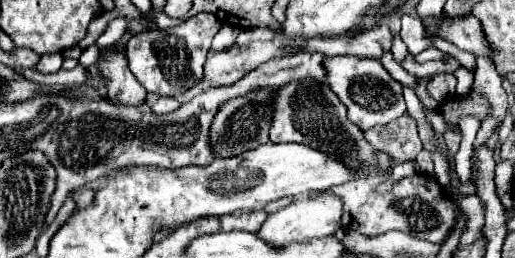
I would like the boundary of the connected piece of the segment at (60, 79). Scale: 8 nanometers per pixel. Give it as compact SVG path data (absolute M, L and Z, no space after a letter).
M76 67L72 71L64 71L60 69L58 73L52 73L52 75L42 75L34 69L26 69L24 71L24 77L32 79L32 81L38 81L38 83L44 83L44 85L70 85L70 87L78 87L78 85L84 85L86 81L86 69L84 67Z

